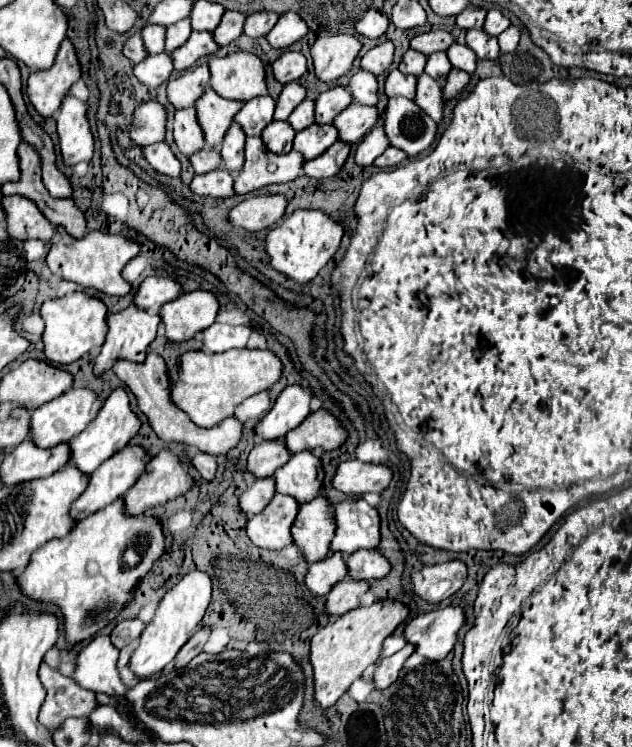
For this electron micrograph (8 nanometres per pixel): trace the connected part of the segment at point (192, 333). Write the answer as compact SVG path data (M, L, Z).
M195 290L179 296L159 312L165 324L165 336L173 342L195 338L217 320L219 306L219 298L207 290Z

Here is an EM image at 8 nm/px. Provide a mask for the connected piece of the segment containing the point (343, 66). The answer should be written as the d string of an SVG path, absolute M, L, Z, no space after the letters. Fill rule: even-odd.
M353 34L319 36L311 48L317 78L323 82L331 82L343 74L349 74L359 50L361 42Z

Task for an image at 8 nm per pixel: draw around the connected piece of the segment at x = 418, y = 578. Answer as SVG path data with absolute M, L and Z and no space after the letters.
M449 560L443 564L423 566L411 576L413 592L427 602L441 602L453 596L467 580L467 564Z

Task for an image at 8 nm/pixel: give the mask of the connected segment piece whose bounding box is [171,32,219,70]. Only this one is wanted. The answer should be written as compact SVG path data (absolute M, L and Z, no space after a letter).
M193 32L191 38L181 48L171 52L173 62L175 62L175 70L187 70L199 58L215 54L217 50L219 50L219 44L215 42L211 32Z

